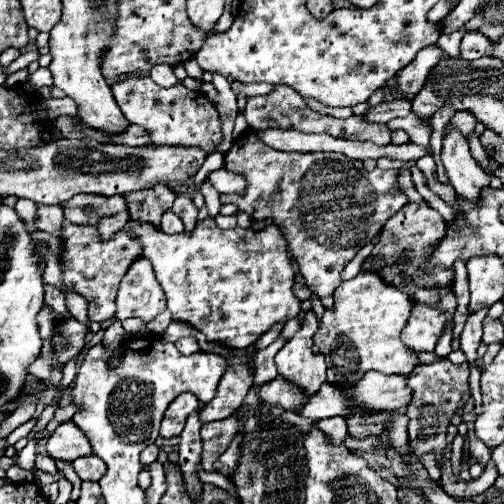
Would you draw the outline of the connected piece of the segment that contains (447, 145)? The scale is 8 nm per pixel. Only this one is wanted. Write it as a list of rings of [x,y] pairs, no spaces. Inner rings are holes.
[[[450,127],[444,135],[442,163],[450,179],[450,185],[464,199],[476,201],[480,195],[480,189],[490,183],[490,177],[480,169],[480,165],[470,155],[466,137],[456,127]]]

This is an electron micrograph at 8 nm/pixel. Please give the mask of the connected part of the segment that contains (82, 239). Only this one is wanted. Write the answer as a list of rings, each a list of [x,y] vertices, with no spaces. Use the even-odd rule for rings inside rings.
[[[64,221],[62,225],[62,281],[64,287],[74,289],[76,293],[84,295],[88,299],[88,319],[104,323],[114,317],[116,313],[116,291],[120,285],[122,275],[130,267],[130,263],[142,255],[140,243],[130,237],[126,231],[118,231],[112,239],[100,241],[96,227],[92,225],[72,225],[70,221]]]

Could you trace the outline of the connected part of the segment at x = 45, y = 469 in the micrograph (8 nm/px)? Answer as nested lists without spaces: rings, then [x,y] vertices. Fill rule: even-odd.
[[[38,455],[38,457],[36,457],[36,467],[38,467],[42,473],[48,473],[48,475],[58,473],[56,461],[54,461],[52,457],[46,457],[46,455]]]

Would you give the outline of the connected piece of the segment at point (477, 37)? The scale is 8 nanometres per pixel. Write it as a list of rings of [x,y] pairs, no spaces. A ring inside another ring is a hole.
[[[466,31],[460,43],[460,57],[464,59],[478,59],[488,53],[490,39],[480,31]]]

